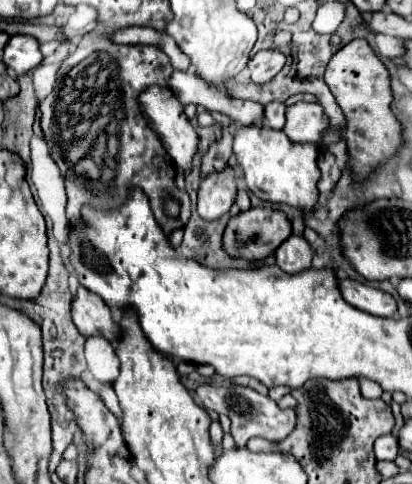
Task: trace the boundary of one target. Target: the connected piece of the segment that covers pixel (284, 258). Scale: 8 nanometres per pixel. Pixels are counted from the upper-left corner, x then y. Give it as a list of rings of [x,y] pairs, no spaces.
[[[291,235],[291,237],[275,251],[277,267],[281,267],[285,273],[299,273],[299,271],[311,267],[313,255],[315,255],[315,251],[313,251],[311,245],[305,241],[305,237],[295,237],[295,235]]]

